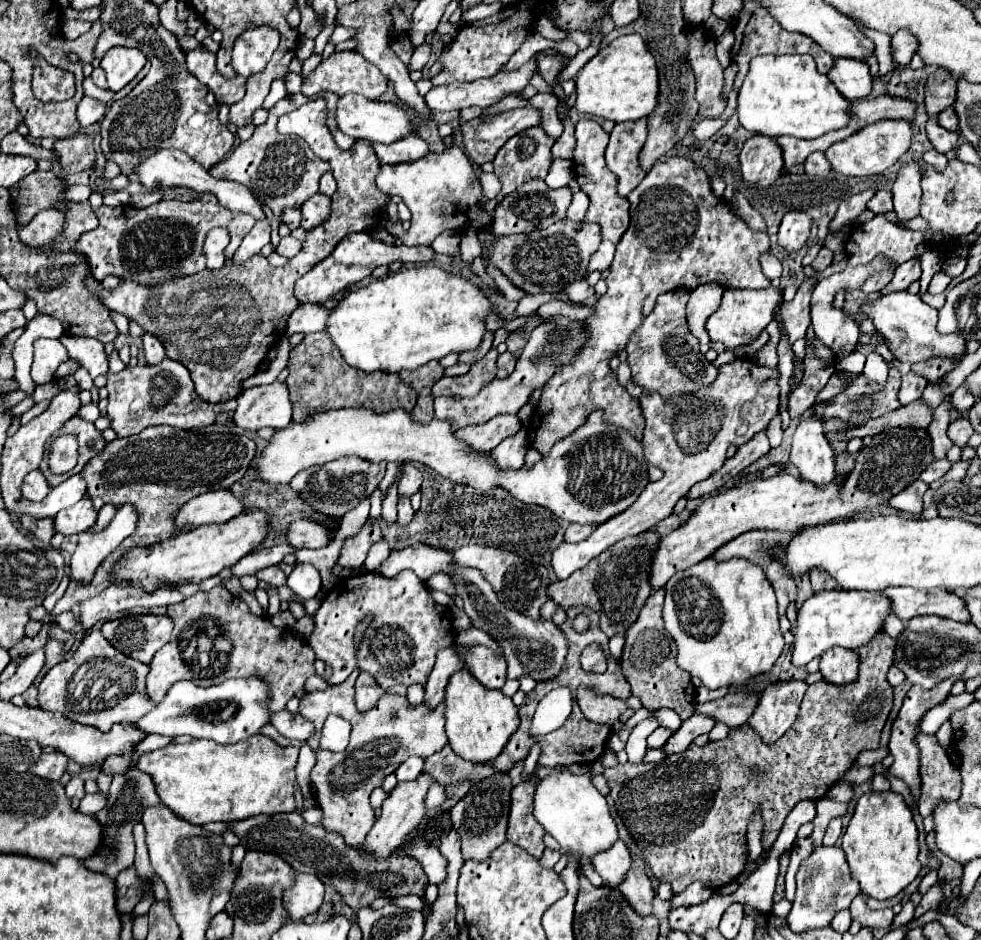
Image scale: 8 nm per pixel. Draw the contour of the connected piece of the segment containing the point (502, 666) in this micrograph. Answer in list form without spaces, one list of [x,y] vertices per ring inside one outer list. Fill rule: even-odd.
[[[473,646],[465,656],[465,666],[473,672],[473,676],[487,688],[503,688],[507,680],[507,662],[503,654],[487,648]]]

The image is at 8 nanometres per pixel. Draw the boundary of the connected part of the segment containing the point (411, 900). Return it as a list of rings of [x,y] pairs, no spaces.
[[[395,896],[395,898],[391,898],[391,902],[395,906],[401,906],[401,908],[413,908],[413,910],[421,910],[423,908],[421,898],[417,898],[417,896]]]

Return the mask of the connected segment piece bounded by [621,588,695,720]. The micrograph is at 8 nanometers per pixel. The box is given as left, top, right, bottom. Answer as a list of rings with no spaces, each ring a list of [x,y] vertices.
[[[663,588],[655,590],[643,604],[637,622],[627,630],[625,648],[621,654],[621,668],[627,682],[631,684],[633,696],[637,696],[645,708],[671,708],[681,716],[681,720],[687,720],[689,716],[693,716],[695,710],[695,686],[691,684],[691,676],[675,664],[677,646],[673,646],[673,638],[667,636],[661,616],[663,596]]]

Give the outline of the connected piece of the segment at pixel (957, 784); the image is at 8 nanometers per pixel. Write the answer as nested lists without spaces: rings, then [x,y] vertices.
[[[917,734],[917,746],[919,746],[919,762],[921,762],[921,768],[919,768],[919,774],[921,774],[921,796],[919,796],[919,812],[923,818],[927,818],[933,810],[933,802],[937,802],[937,798],[945,798],[945,800],[953,800],[953,798],[947,798],[949,794],[957,792],[957,798],[961,796],[961,774],[959,769],[954,768],[947,752],[939,746],[937,738],[935,736],[927,736],[927,734]]]

